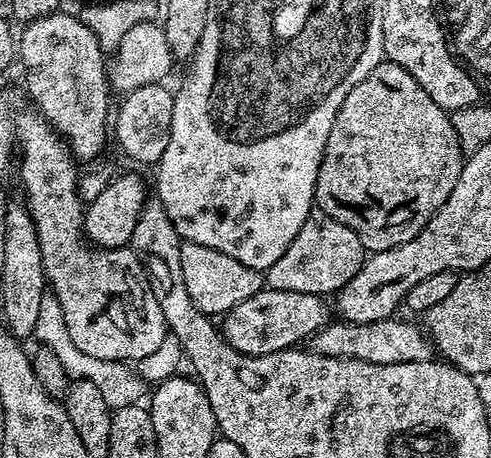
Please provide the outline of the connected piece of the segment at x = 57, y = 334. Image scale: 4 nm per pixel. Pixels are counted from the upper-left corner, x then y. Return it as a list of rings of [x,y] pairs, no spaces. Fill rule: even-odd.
[[[46,291],[42,297],[38,320],[35,325],[35,340],[39,344],[46,345],[54,351],[64,365],[68,375],[72,379],[91,381],[105,398],[106,405],[112,410],[126,406],[139,404],[148,393],[147,384],[141,379],[135,368],[126,361],[103,361],[100,357],[87,356],[82,349],[78,349],[70,339],[69,330],[66,329],[65,318],[58,299],[51,291]],[[144,396],[144,398],[142,398]]]

